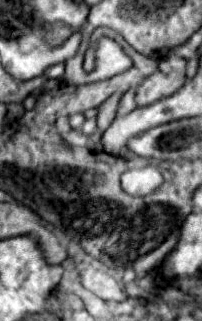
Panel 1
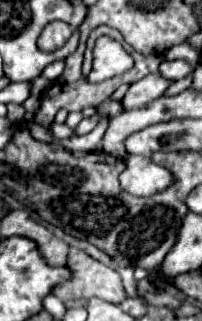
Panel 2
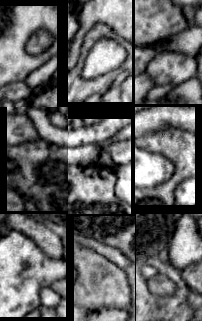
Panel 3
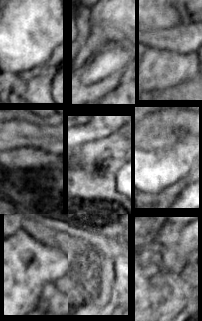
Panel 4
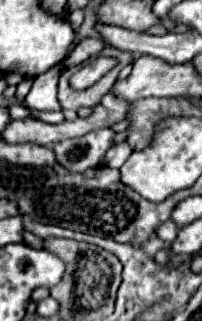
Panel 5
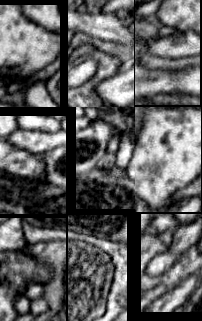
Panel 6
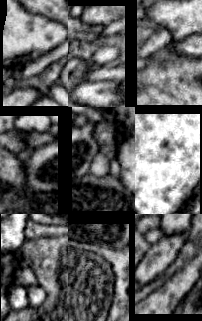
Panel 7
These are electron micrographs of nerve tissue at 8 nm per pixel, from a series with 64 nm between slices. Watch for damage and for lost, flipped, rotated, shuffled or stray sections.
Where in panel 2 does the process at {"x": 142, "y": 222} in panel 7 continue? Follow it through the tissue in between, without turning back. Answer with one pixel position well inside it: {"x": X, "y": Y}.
{"x": 193, "y": 249}

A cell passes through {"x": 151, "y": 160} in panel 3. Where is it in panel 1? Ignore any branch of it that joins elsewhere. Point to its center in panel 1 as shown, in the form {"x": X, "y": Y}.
{"x": 139, "y": 182}

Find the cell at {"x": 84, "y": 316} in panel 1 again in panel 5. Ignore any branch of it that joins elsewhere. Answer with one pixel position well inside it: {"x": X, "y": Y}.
{"x": 47, "y": 307}

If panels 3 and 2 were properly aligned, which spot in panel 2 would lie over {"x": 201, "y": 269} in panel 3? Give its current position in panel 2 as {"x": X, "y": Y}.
{"x": 200, "y": 270}

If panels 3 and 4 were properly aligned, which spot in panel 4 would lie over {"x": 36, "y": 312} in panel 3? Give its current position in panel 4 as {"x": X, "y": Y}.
{"x": 42, "y": 309}

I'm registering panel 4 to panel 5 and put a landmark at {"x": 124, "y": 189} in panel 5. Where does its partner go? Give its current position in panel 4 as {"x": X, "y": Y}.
{"x": 120, "y": 198}

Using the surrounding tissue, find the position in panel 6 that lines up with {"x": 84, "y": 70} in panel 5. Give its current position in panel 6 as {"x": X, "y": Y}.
{"x": 83, "y": 70}

